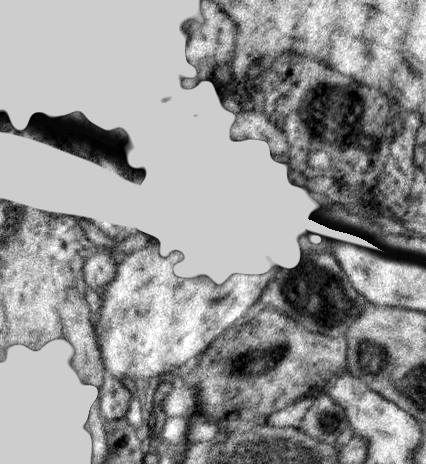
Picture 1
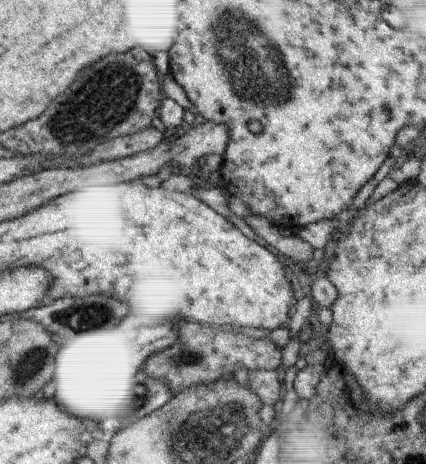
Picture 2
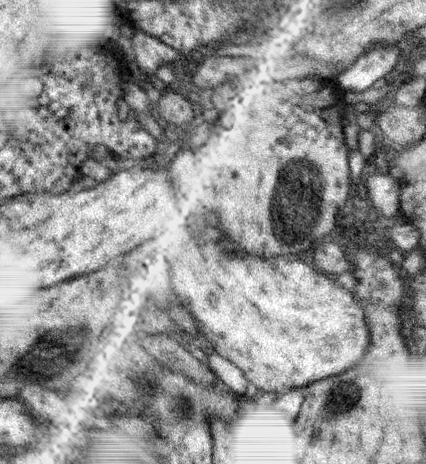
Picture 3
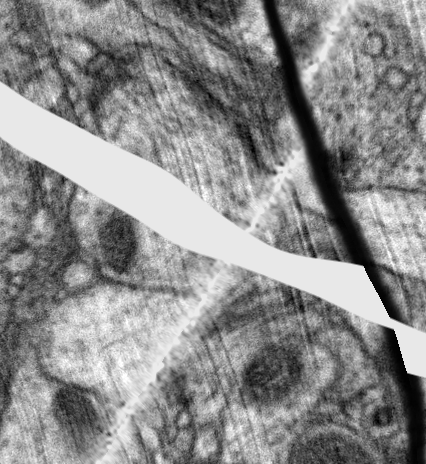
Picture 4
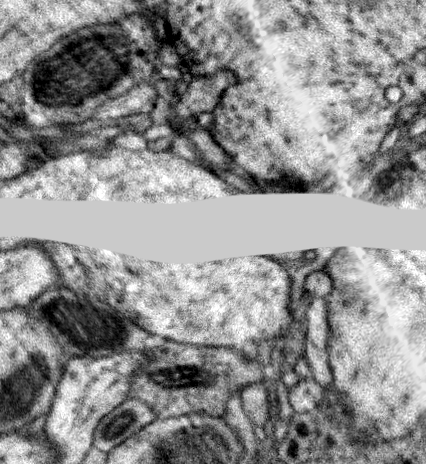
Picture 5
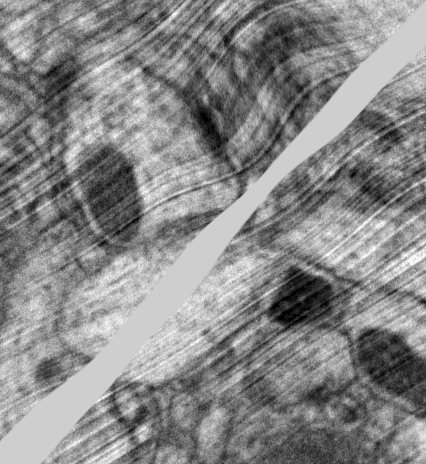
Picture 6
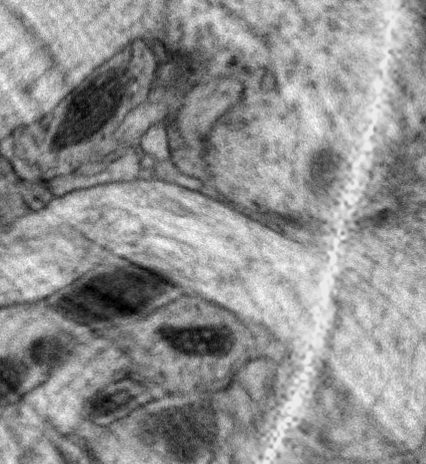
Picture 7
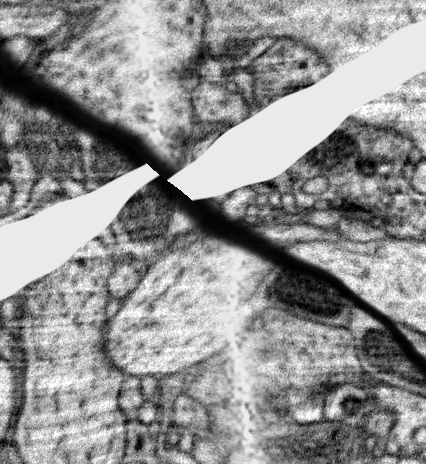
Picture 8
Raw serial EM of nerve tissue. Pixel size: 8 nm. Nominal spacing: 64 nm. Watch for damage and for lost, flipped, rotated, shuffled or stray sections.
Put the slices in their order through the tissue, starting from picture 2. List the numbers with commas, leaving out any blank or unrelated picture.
2, 5, 7, 1, 8, 6, 3, 4

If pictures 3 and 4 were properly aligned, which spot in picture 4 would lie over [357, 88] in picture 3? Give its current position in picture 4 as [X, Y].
[76, 57]

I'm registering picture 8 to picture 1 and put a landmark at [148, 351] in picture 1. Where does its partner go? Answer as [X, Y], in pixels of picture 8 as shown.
[166, 346]

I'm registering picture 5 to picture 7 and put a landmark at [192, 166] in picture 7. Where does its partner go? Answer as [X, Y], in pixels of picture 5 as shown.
[197, 137]

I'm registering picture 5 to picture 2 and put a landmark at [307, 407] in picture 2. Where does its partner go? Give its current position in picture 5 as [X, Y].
[304, 425]

